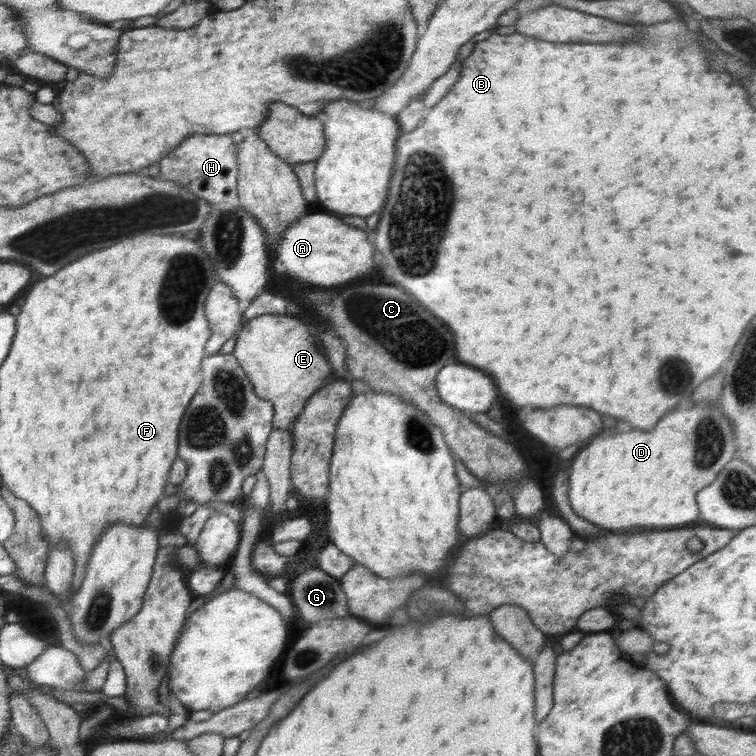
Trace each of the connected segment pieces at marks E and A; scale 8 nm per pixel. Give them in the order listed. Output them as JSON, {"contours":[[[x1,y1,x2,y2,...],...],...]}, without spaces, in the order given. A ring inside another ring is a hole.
{"contours":[[[263,314,244,321,237,334,236,346,232,353,246,373,246,377,252,382,254,395,273,404,274,429,291,431,310,396,316,394,324,384,328,384,328,381,334,380,334,370,325,350,316,337,312,336,308,326,290,314]],[[320,210,306,213,293,222,277,246,276,258,291,275,330,290,340,290,354,278,375,270,374,244,366,240,366,232,342,221,333,212]]]}

